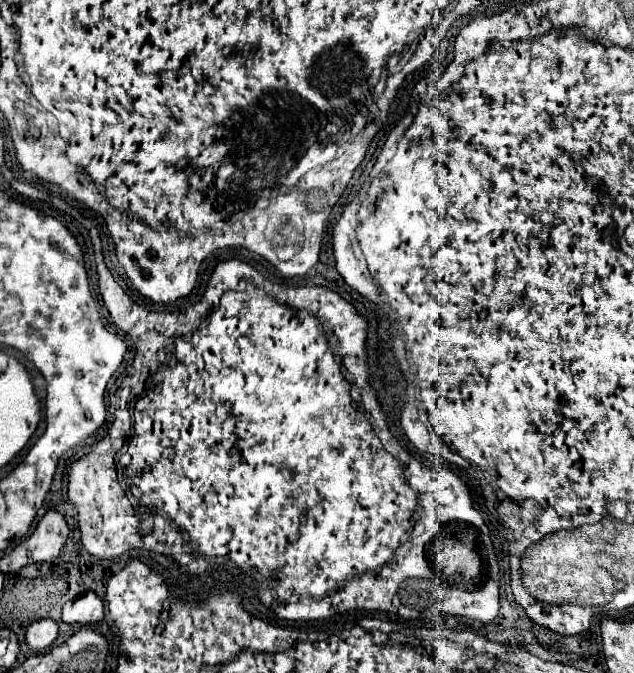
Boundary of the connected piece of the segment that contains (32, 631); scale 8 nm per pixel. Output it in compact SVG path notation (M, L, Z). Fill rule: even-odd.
M45 618L45 620L37 620L27 628L27 636L25 642L29 644L29 648L33 650L47 650L59 636L59 624L57 620Z

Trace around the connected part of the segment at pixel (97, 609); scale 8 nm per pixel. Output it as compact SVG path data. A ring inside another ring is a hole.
M91 590L63 606L63 622L67 624L89 626L99 620L103 620L103 600Z

